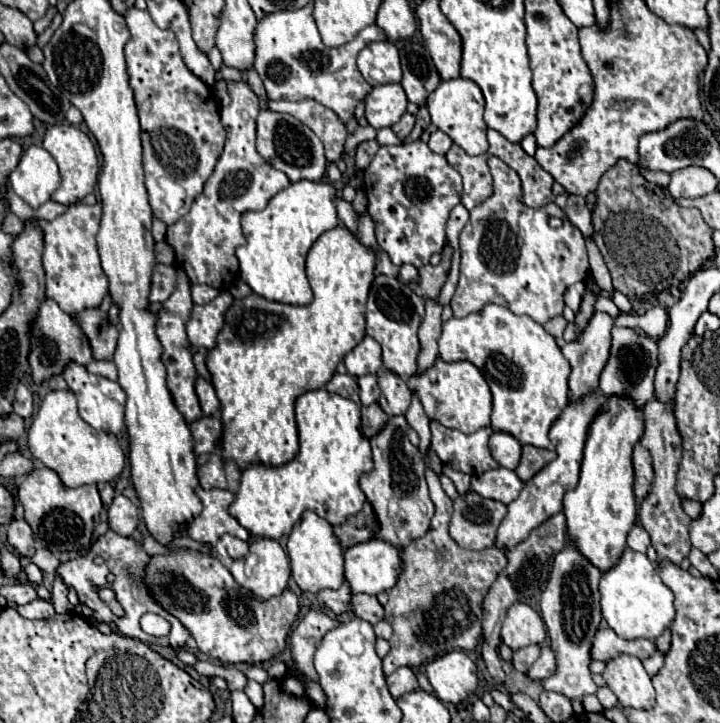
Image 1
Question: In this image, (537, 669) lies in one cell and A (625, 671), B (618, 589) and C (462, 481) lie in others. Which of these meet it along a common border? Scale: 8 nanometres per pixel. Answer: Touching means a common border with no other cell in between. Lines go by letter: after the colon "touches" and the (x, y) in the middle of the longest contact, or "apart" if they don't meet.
A: apart
B: apart
C: apart

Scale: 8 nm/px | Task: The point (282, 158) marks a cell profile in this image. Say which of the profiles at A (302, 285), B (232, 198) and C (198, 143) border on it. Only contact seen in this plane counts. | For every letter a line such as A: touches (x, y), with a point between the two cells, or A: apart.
A: touches (307, 179)
B: touches (260, 153)
C: apart

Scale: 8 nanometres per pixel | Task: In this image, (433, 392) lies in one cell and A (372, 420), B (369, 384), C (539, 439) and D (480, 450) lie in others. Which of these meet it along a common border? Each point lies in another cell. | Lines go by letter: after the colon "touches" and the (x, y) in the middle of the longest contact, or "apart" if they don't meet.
A: apart
B: apart
C: touches (482, 377)
D: touches (458, 429)

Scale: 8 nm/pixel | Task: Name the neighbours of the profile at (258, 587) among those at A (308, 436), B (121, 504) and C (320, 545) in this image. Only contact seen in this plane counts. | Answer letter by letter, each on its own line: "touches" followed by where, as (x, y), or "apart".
A: touches (267, 537)
B: apart
C: touches (288, 559)

